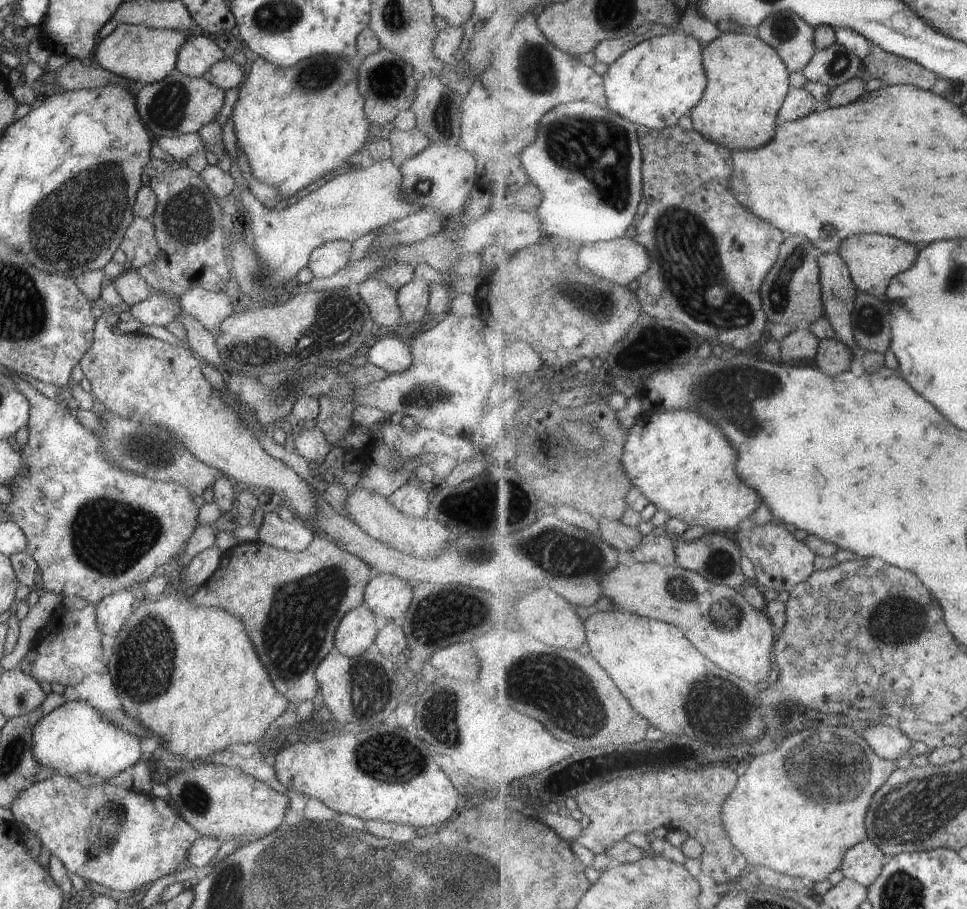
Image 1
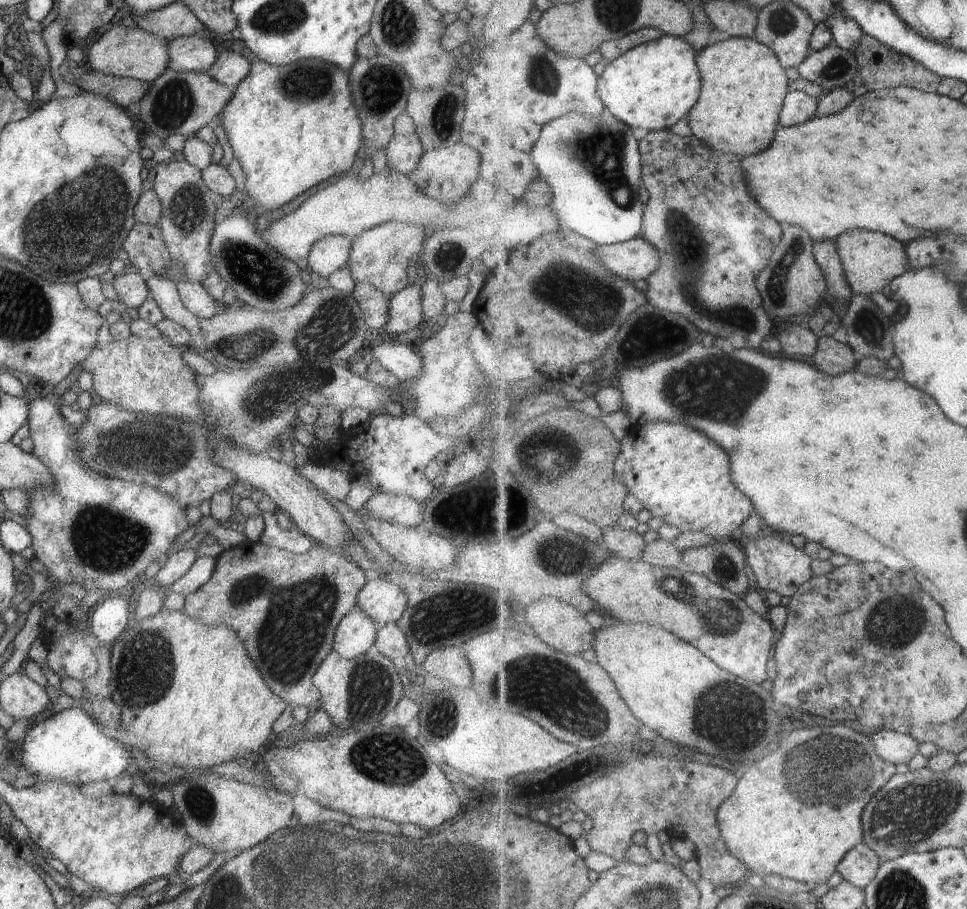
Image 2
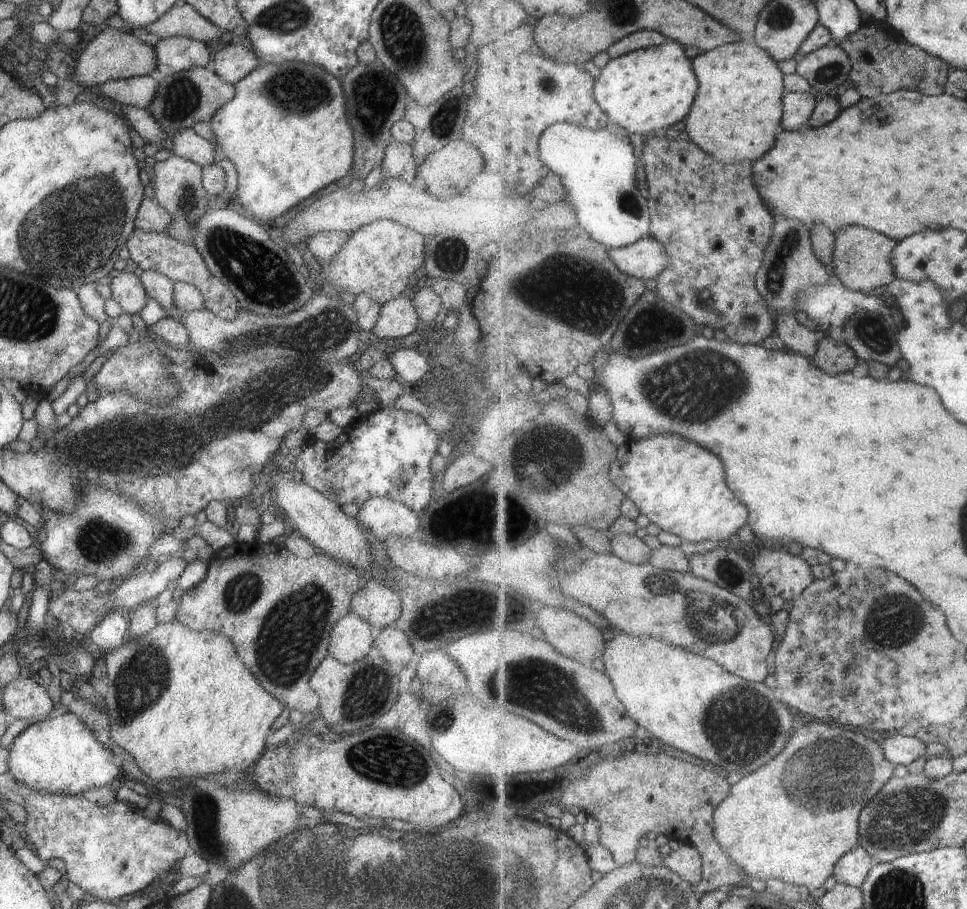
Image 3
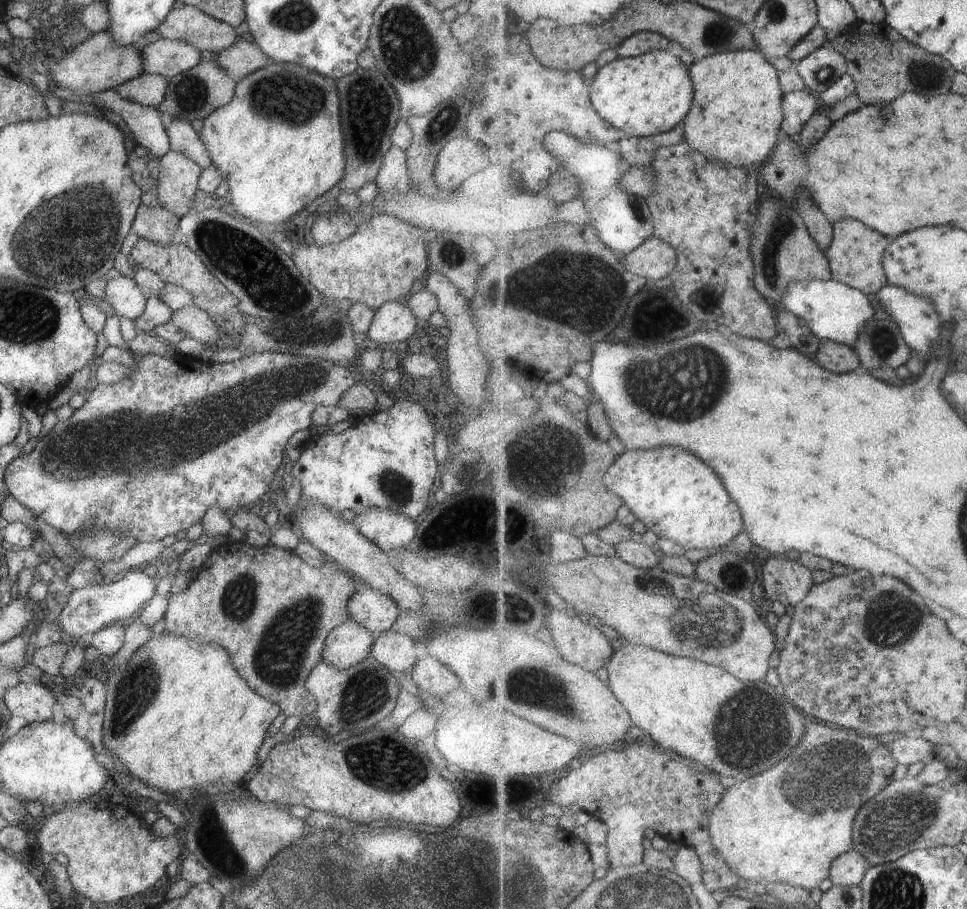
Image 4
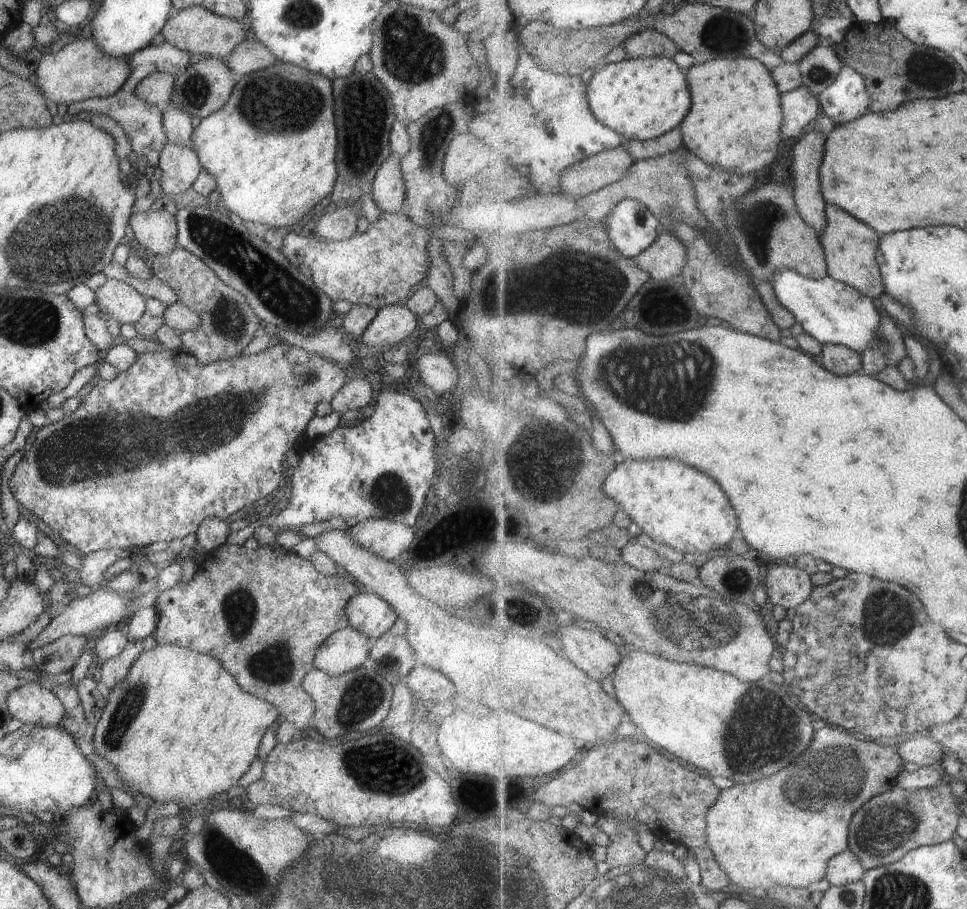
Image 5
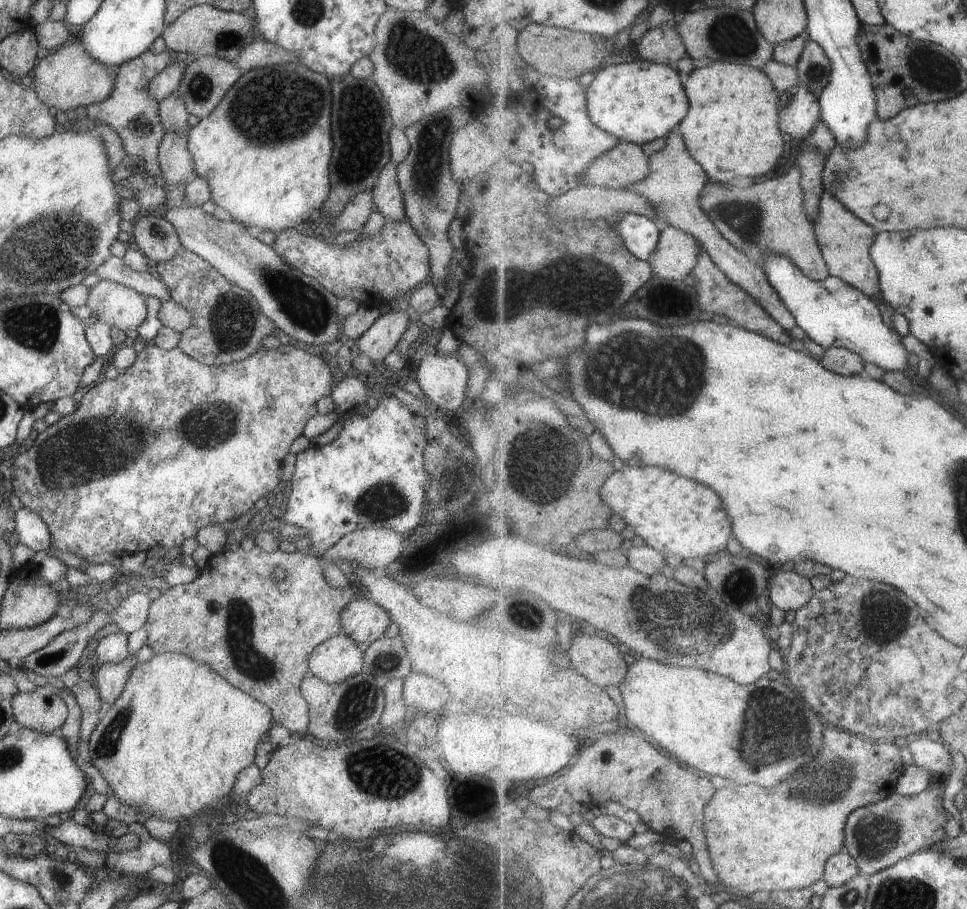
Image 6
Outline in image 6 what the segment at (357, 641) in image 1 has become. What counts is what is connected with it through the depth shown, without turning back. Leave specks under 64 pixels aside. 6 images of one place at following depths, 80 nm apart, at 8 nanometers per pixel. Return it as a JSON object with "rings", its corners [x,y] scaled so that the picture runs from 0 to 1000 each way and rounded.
{"rings":[[[353,696],[335,704],[319,719],[317,743],[350,751],[375,737],[376,711]]]}

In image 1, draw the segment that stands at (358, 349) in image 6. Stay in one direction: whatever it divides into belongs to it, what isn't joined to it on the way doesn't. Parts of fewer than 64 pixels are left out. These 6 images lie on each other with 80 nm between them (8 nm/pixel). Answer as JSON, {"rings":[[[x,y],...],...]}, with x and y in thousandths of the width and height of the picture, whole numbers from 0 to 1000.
{"rings":[[[425,306],[411,320],[411,337],[415,339],[415,352],[411,363],[418,361],[423,354],[433,355],[441,344],[444,330],[444,310],[438,307]]]}

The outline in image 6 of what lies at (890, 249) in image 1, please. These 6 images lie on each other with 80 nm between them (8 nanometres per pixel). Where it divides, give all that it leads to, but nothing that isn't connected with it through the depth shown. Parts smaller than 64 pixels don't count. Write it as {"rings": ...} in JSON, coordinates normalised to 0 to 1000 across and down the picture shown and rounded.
{"rings":[[[853,207],[848,218],[848,232],[840,244],[858,301],[907,329],[911,322],[910,301],[901,274],[909,255]]]}

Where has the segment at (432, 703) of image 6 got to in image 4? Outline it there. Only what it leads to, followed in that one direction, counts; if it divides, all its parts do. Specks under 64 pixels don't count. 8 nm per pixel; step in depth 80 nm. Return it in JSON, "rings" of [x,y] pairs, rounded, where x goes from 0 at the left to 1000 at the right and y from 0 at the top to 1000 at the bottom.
{"rings":[[[440,722],[435,724],[427,737],[425,737],[425,744],[427,744],[426,759],[431,762],[431,759],[437,759],[437,761],[444,761],[446,766],[454,766],[454,763],[462,763],[466,759],[471,759],[475,755],[473,746],[468,739],[464,739],[456,728]]]}

